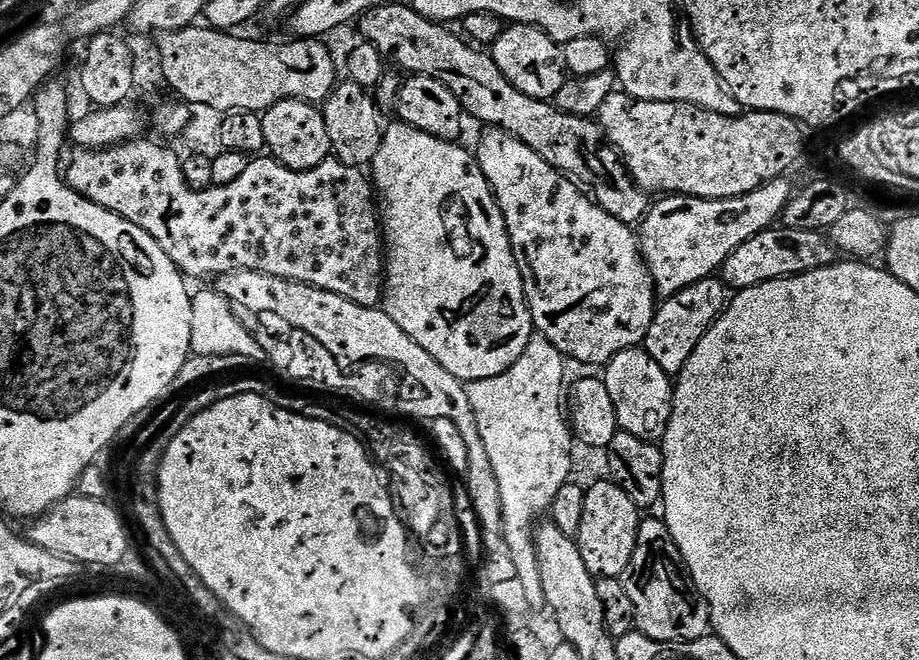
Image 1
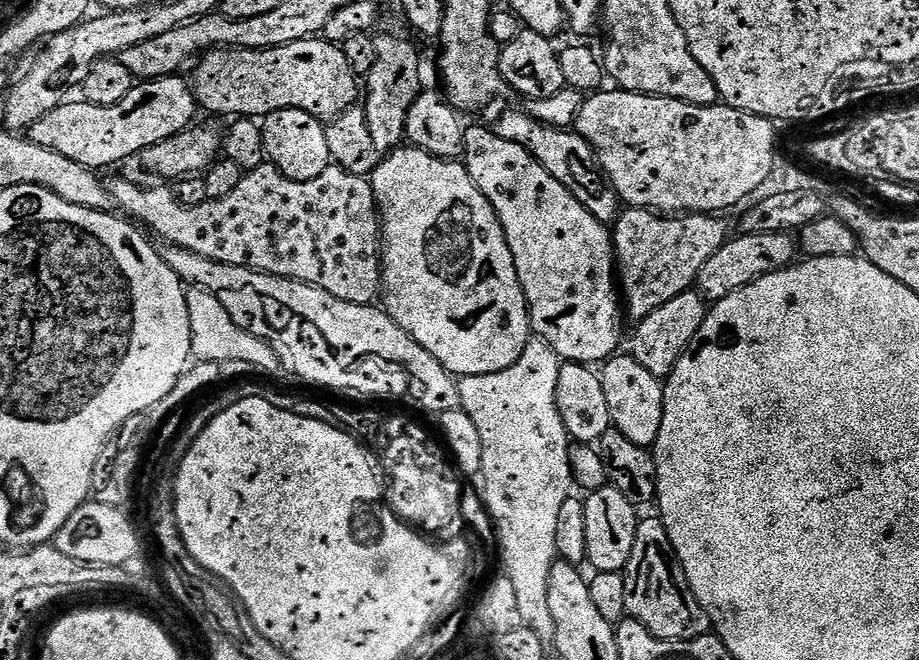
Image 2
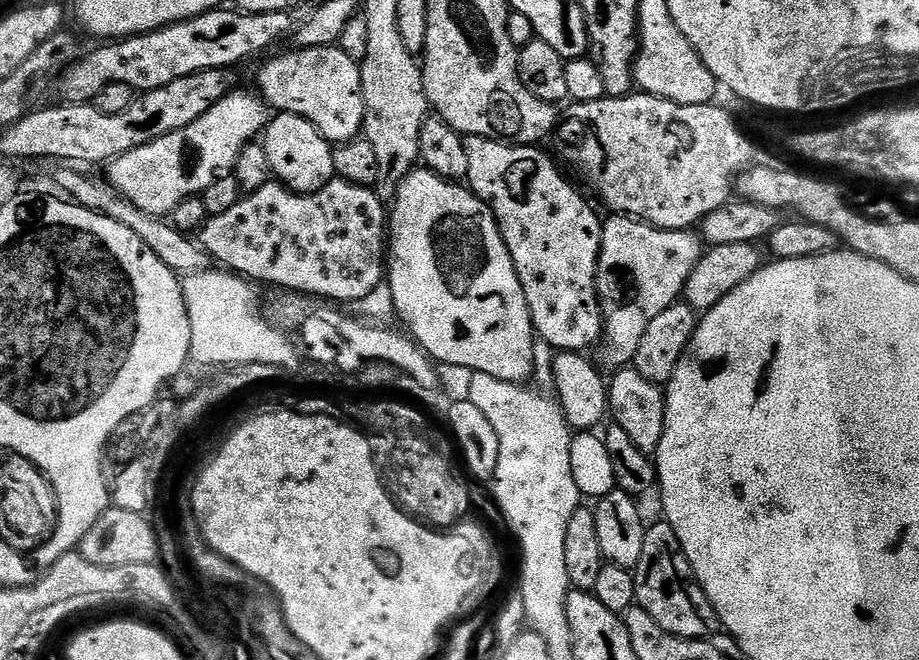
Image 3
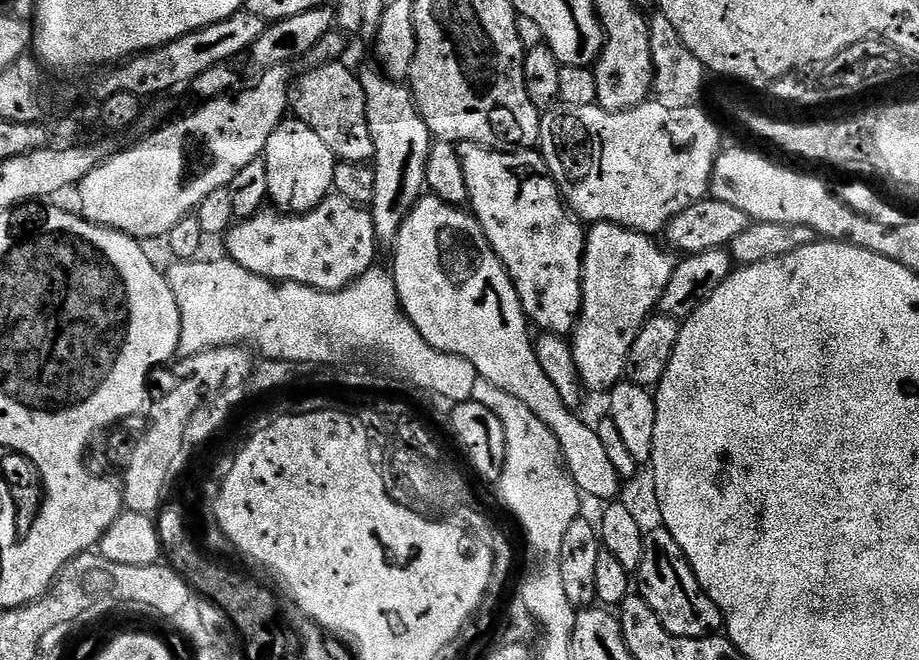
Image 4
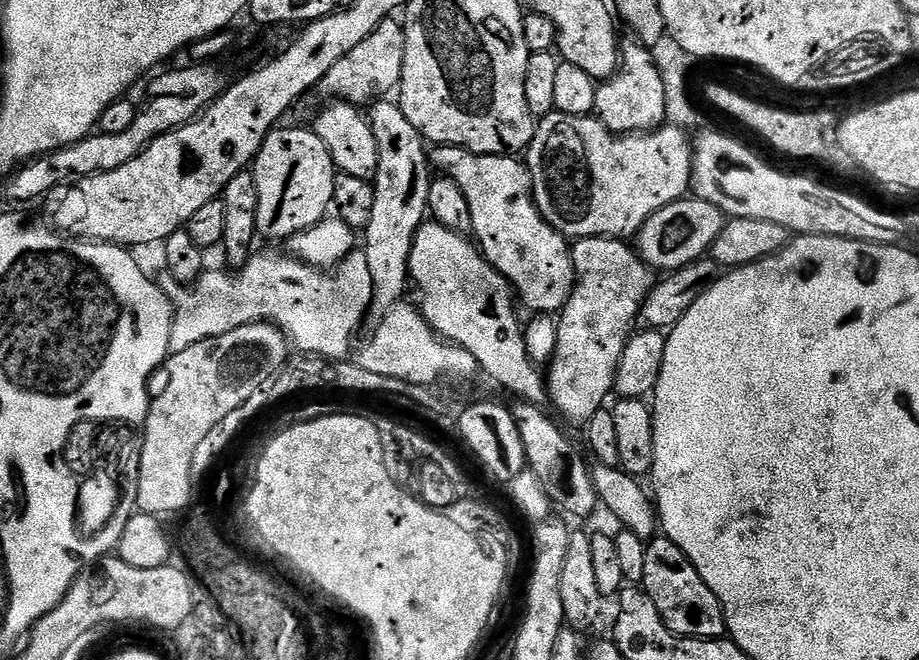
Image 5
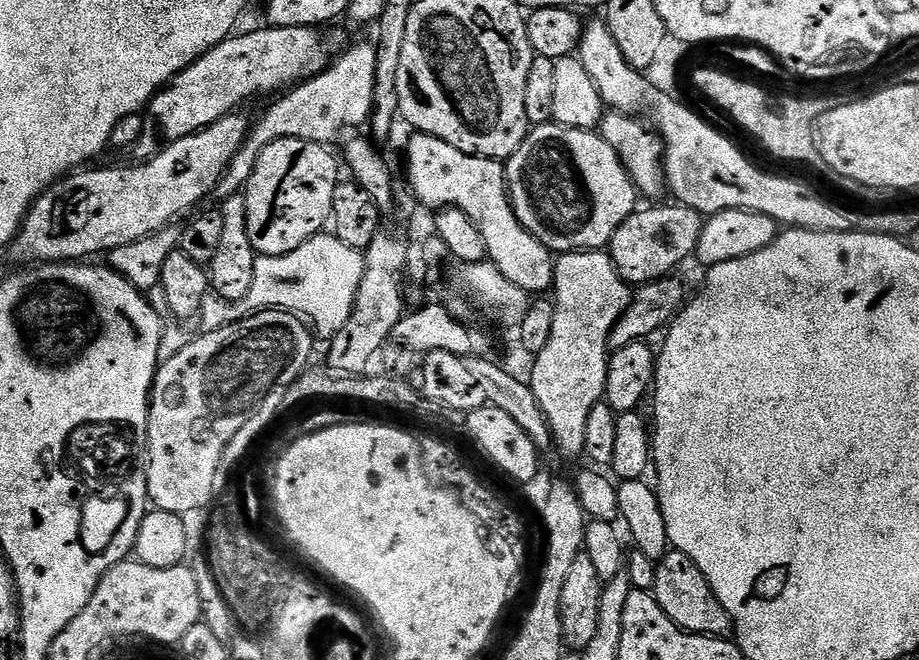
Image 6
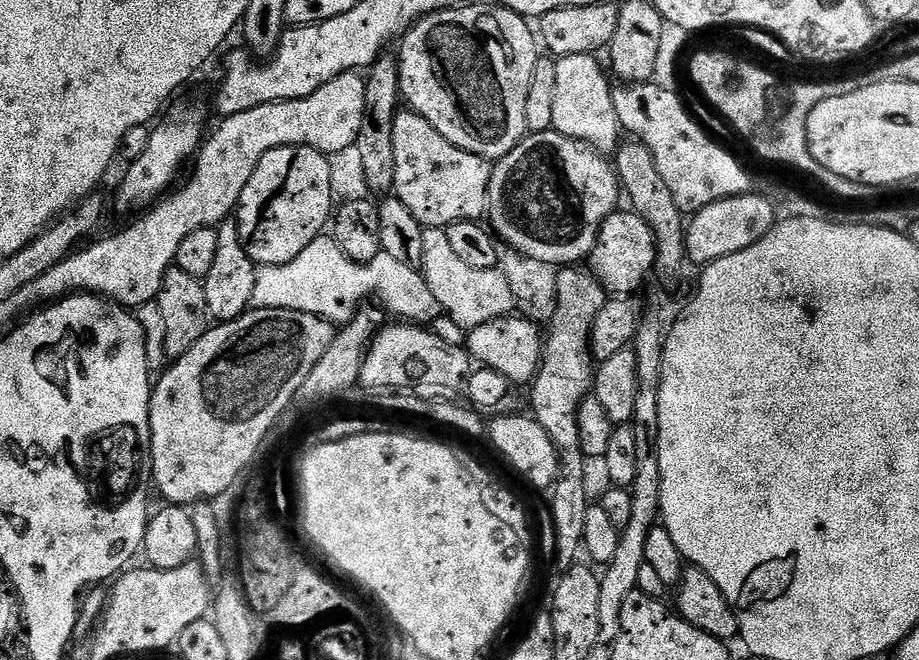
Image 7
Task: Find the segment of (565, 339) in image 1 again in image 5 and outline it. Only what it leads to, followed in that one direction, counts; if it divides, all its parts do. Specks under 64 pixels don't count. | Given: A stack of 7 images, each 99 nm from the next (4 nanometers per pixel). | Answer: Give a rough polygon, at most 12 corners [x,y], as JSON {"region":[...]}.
{"region":[[447,146],[475,243],[530,313],[563,312],[570,244],[527,163]]}

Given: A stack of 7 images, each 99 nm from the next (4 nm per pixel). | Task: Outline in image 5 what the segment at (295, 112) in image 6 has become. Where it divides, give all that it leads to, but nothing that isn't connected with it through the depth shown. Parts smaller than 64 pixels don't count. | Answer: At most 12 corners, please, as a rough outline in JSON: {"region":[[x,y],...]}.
{"region":[[384,20],[318,92],[371,105],[399,85],[404,26]]}

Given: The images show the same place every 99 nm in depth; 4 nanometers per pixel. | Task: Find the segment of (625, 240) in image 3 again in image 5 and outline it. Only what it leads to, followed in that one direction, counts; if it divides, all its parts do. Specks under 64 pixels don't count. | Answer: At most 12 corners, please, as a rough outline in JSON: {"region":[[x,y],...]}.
{"region":[[620,238],[571,245],[549,401],[587,425],[653,273]]}

